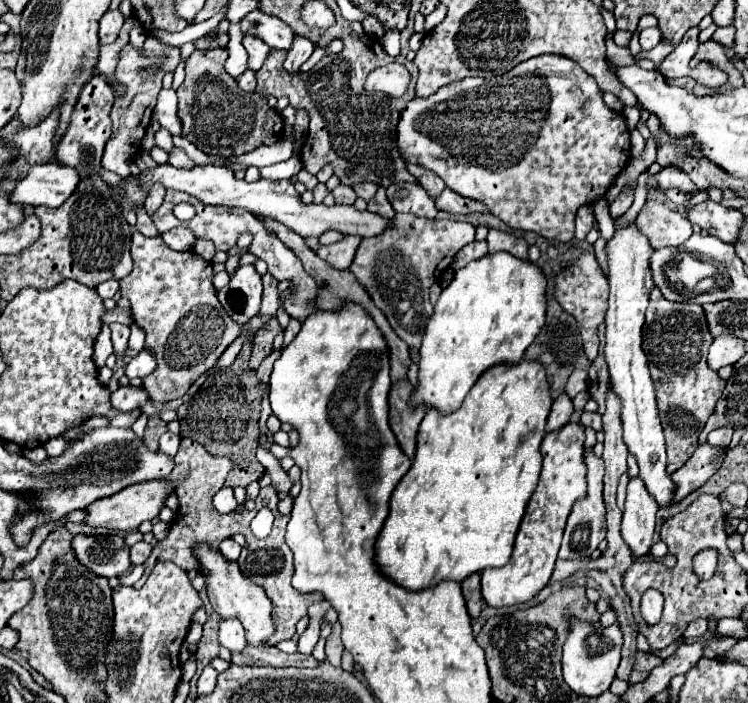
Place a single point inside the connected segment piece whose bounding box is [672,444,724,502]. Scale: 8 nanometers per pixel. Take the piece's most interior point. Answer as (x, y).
(707, 459)

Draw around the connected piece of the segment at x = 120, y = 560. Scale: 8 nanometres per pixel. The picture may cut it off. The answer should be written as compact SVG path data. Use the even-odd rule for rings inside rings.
M74 536L72 540L76 558L98 576L112 578L126 574L130 564L130 548L122 536Z

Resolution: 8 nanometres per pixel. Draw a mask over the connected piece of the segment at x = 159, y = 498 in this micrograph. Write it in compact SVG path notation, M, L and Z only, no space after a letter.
M168 480L166 482L140 482L138 486L128 486L126 490L120 490L118 494L112 494L110 498L100 498L98 502L92 502L86 508L84 524L92 526L92 528L102 526L112 532L136 530L142 522L154 520L158 516L158 512L164 508L164 500L170 492L174 492L174 484Z

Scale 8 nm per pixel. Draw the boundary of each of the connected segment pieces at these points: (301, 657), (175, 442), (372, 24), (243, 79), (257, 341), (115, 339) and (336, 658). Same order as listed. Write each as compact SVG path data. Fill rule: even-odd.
M246 646L242 652L232 652L232 664L258 664L258 666L318 666L310 654L284 654L276 646Z
M170 430L164 432L160 436L160 450L168 456L174 456L178 452L178 446L180 446L180 436L178 434L172 434Z
M368 16L368 18L364 18L362 20L362 26L364 26L364 30L372 36L372 38L382 38L384 36L384 26L382 26L382 22L376 18L376 16Z
M246 70L242 76L238 76L238 86L244 92L254 92L254 88L256 88L256 76L254 76L254 72Z
M276 318L268 320L264 324L264 328L260 328L256 332L254 342L252 342L252 356L250 356L250 362L248 362L250 364L250 370L256 370L258 364L272 352L272 340L280 332L282 332L282 328L280 328L280 324L278 324Z
M110 324L110 332L112 332L112 346L116 354L124 354L128 350L128 336L130 336L130 328L124 324Z
M336 622L332 626L332 634L326 638L326 658L332 662L332 666L340 666L340 656L342 656L342 638L340 638L340 624Z

